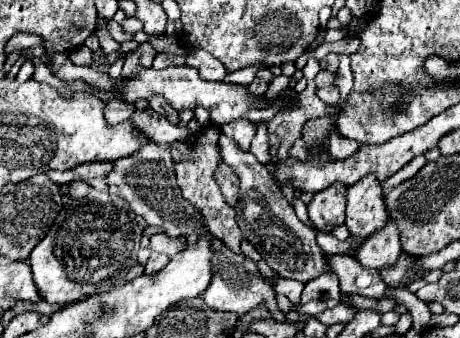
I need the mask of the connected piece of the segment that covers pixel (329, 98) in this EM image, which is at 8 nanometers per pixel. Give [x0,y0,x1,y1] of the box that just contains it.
[318,85,338,105]

